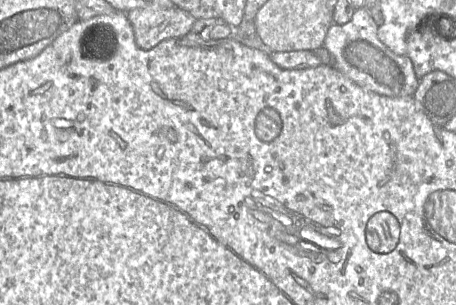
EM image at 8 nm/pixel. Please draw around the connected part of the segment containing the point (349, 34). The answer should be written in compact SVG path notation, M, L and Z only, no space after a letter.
M364 7L358 8L346 24L333 23L330 26L323 47L333 56L333 67L358 86L389 97L413 96L419 79L412 61L385 46L377 36L378 27Z

